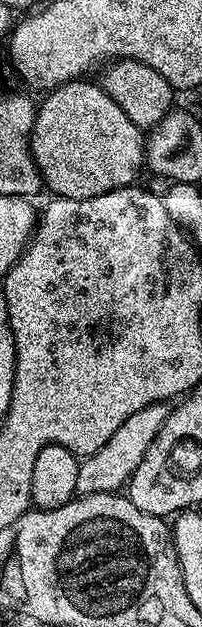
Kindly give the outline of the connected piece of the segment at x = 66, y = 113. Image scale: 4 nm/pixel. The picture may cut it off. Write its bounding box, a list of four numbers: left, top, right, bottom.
[30,80,144,198]

